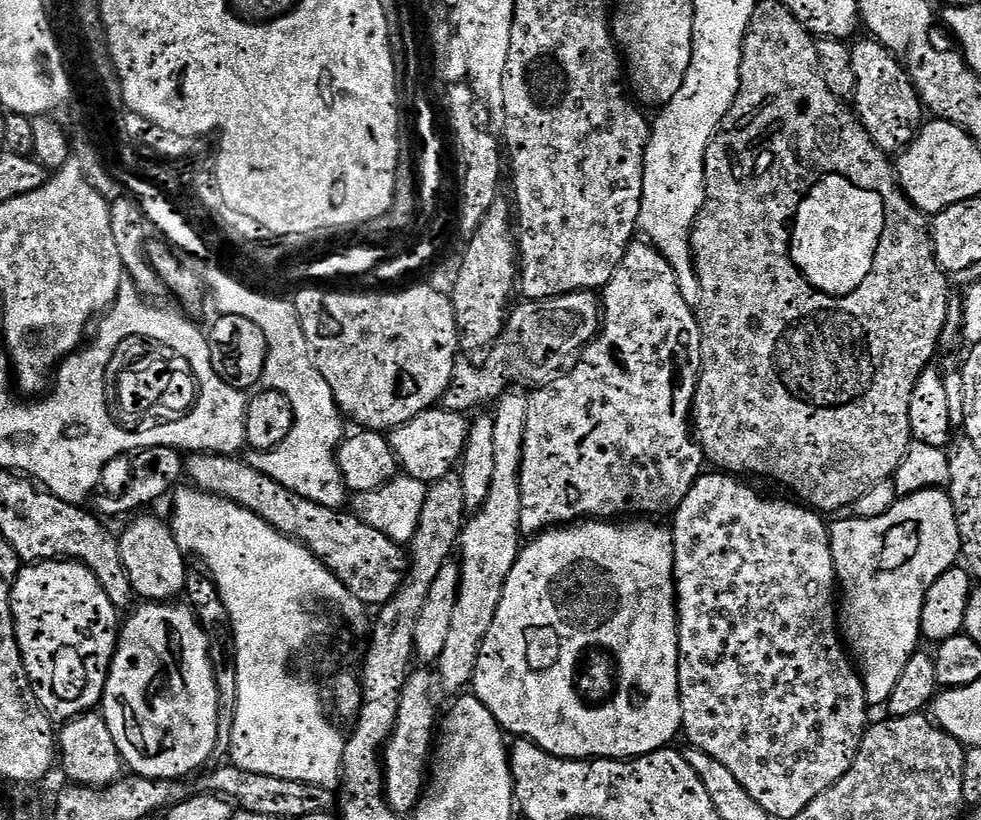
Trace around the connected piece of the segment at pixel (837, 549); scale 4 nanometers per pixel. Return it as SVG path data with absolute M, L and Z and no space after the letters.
M927 488L897 499L893 507L880 517L832 524L830 535L836 583L842 597L838 604L838 627L860 673L860 681L864 683L869 705L884 706L890 694L894 694L894 686L898 686L898 678L902 678L906 662L918 650L919 644L916 643L921 643L922 606L930 586L934 586L934 582L951 570L962 556L952 499L947 491Z

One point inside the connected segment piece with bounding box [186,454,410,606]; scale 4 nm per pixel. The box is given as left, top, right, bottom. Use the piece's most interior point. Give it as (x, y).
(372, 567)

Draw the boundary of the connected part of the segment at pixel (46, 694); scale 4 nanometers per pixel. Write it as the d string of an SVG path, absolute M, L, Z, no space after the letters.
M42 560L29 563L27 566L21 567L12 587L12 617L16 623L16 637L18 638L20 653L24 659L24 669L28 675L28 681L32 683L32 689L38 698L38 702L44 707L44 711L52 717L53 721L67 722L99 709L104 699L104 687L108 682L108 672L112 668L112 656L116 653L116 641L120 639L122 616L110 602L106 590L102 590L96 575L86 565L74 560Z

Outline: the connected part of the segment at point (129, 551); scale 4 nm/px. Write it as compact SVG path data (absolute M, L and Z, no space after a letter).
M137 515L135 517L137 520L134 521L124 533L121 531L118 536L120 541L120 553L124 555L124 565L126 566L128 577L132 583L133 593L135 593L141 601L154 604L175 601L177 598L185 595L188 587L190 565L187 564L189 561L186 559L186 553L178 546L171 527L169 527L165 521L163 524L156 516L139 516L140 515Z

